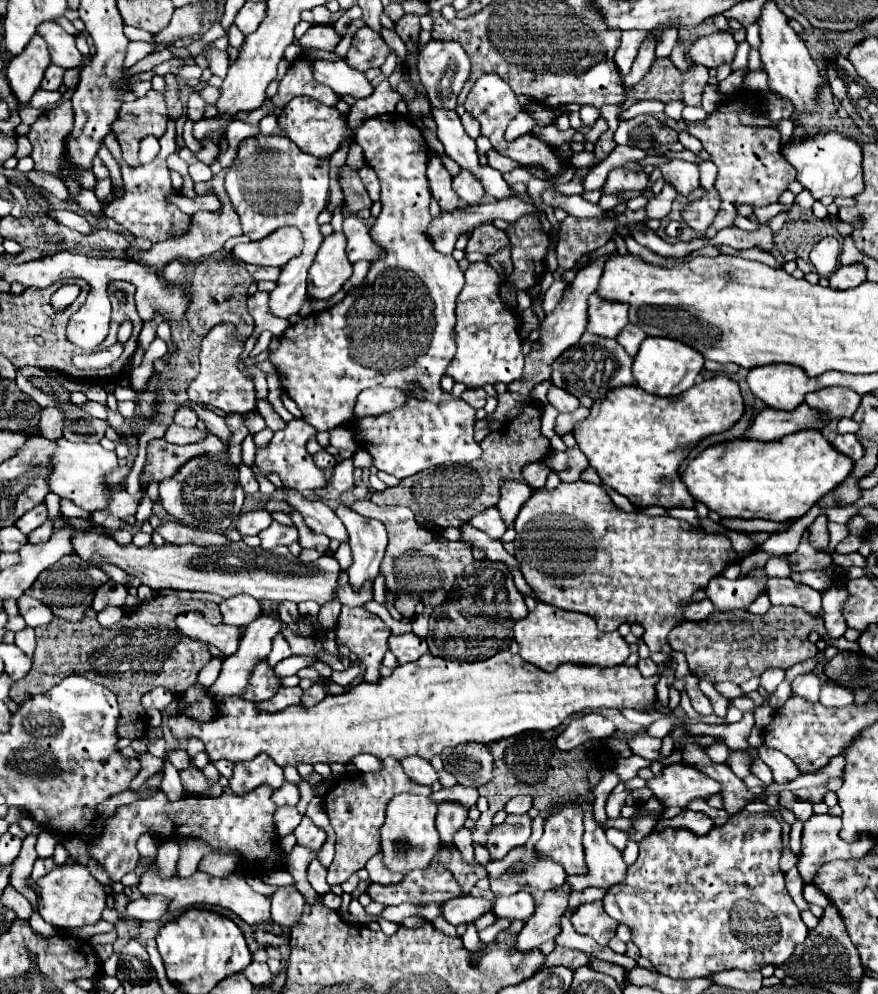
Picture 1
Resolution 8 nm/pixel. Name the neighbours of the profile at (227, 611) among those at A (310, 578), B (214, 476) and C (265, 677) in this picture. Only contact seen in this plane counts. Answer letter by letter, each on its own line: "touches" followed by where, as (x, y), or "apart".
A: touches (243, 593)
B: apart
C: apart

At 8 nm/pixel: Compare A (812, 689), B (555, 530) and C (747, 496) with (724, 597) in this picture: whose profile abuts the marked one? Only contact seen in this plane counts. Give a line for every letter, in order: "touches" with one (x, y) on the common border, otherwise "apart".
A: apart
B: touches (712, 578)
C: apart

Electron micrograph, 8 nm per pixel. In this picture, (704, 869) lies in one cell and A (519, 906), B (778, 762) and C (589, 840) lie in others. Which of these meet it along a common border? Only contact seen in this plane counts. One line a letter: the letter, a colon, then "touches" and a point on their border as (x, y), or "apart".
A: apart
B: apart
C: touches (621, 881)

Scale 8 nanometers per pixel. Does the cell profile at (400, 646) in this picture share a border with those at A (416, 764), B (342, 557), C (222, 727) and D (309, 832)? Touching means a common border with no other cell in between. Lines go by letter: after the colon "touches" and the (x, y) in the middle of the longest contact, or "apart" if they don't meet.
A: apart
B: apart
C: touches (413, 661)
D: apart

